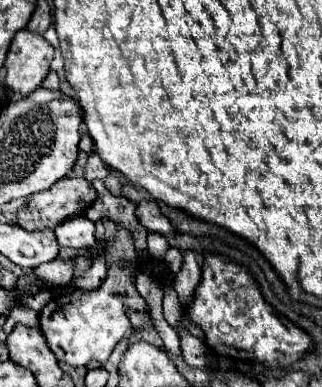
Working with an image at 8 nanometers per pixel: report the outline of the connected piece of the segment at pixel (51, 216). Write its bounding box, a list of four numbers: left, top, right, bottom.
[17,179,97,231]

